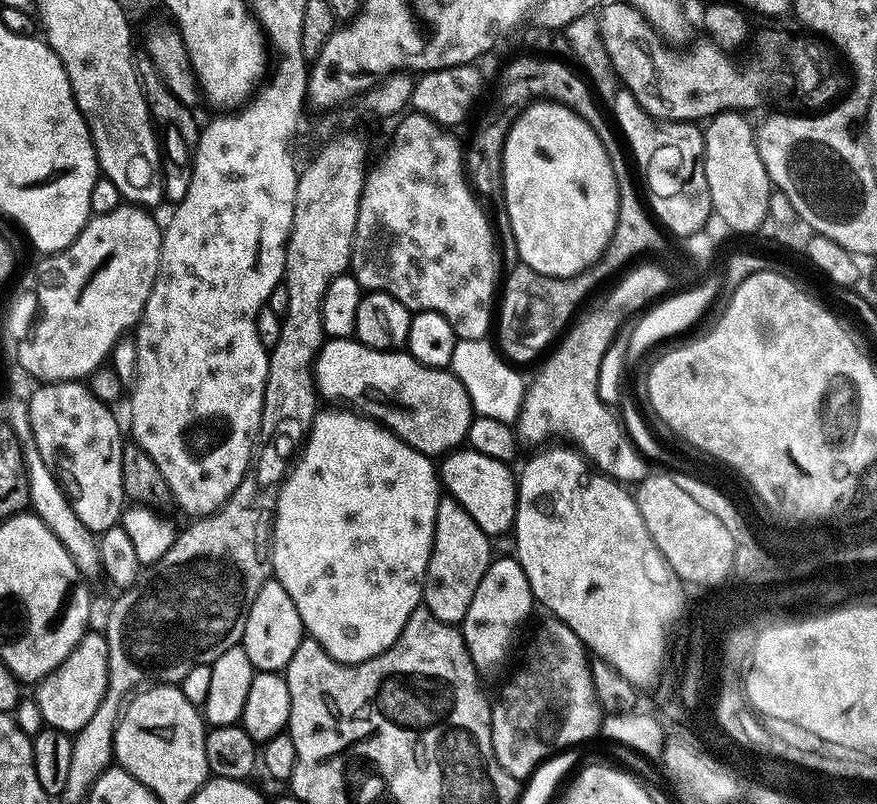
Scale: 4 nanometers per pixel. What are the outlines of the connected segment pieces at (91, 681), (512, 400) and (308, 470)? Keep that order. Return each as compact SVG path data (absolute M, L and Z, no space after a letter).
M91 630L70 650L68 657L56 669L39 681L34 699L38 702L38 710L42 710L42 718L49 728L57 728L69 734L80 731L94 710L105 707L108 696L108 639L101 633Z
M487 339L457 340L450 371L462 382L476 416L498 418L498 422L512 424L520 419L520 407L524 402L526 380L523 380L515 372L517 369L493 345L492 349L488 343Z
M320 410L312 419L312 429L308 431L308 439L299 449L298 459L291 465L288 475L284 477L276 494L276 508L274 507L272 522L272 576L282 586L286 586L286 594L294 598L294 606L298 606L298 614L304 623L305 633L319 642L322 650L330 654L330 658L343 664L361 664L390 650L398 634L402 634L402 626L406 626L410 614L414 614L414 610L422 604L424 572L428 569L428 559L432 553L434 522L442 495L442 484L438 479L438 468L433 457L411 448L391 427L383 428L382 425L375 424L374 421L367 420L356 412Z

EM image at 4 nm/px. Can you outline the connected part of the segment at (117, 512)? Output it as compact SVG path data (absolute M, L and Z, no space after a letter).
M67 380L57 384L41 383L27 397L32 440L38 446L44 461L56 474L64 493L68 495L70 506L78 518L82 518L82 526L101 534L111 527L119 525L126 507L126 497L122 482L122 456L126 436L120 433L120 424L109 405L103 404L88 389L87 383Z

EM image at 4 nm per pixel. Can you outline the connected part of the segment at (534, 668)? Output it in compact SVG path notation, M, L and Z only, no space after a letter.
M555 618L549 621L541 626L528 661L509 678L500 701L492 704L494 754L502 770L521 782L548 757L576 748L601 731L602 709L591 680L590 653L570 626Z

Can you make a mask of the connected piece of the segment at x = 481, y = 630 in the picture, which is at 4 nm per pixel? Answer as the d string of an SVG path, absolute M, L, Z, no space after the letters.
M493 559L486 574L482 574L482 582L478 582L474 602L470 602L470 610L466 610L466 618L462 625L464 641L477 672L496 672L503 666L504 659L511 654L512 643L515 642L520 627L527 622L532 608L534 609L534 601L530 582L519 560Z

